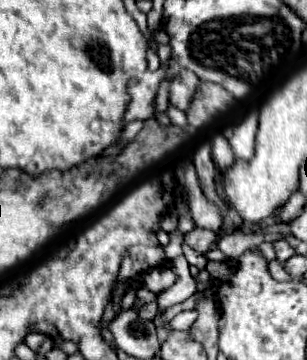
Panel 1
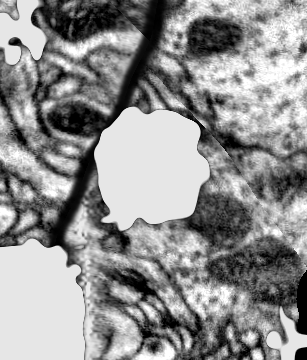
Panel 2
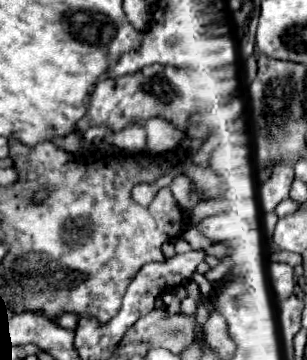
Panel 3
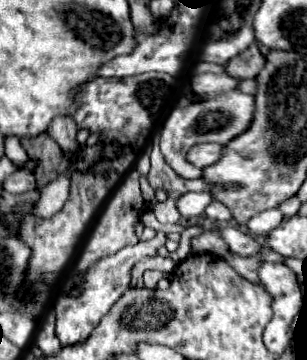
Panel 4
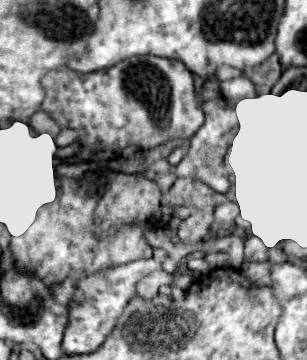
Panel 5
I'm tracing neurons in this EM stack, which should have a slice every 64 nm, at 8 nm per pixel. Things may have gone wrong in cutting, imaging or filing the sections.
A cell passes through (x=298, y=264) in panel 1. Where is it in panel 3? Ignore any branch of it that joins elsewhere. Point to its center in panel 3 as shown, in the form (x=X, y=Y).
(x=280, y=275)

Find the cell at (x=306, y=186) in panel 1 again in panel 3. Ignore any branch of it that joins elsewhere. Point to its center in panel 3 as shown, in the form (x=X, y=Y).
(x=303, y=169)

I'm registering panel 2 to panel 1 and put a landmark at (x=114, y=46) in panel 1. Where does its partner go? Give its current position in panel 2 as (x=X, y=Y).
(x=186, y=30)

